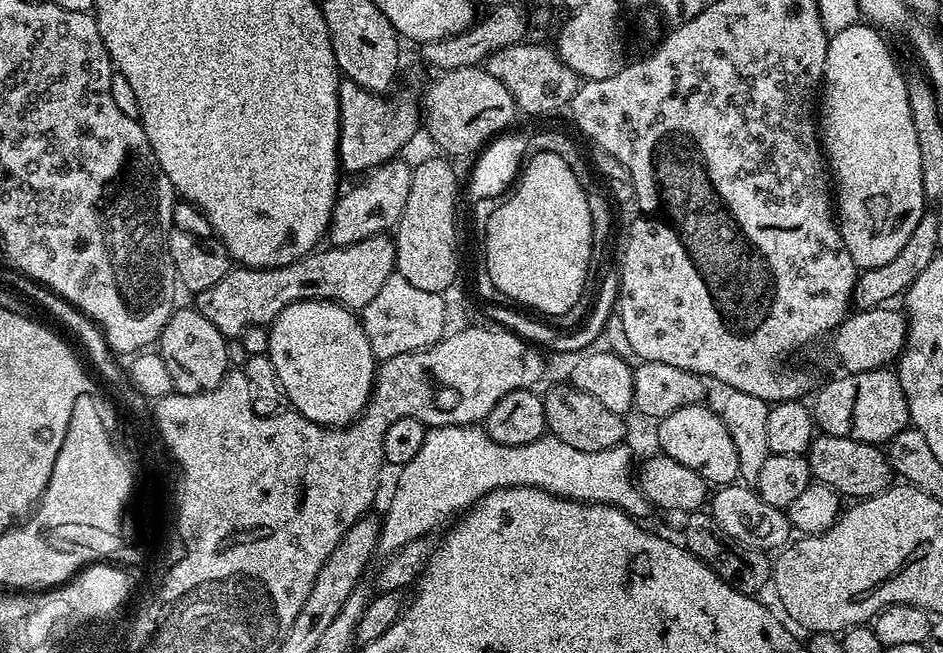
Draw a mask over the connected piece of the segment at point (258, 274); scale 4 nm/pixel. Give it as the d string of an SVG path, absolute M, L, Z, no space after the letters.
M391 235L362 238L362 242L332 246L329 249L329 252L309 252L301 260L277 268L233 267L232 271L226 274L226 278L222 278L222 282L210 286L210 290L195 293L194 306L203 316L210 318L214 326L218 326L223 336L233 338L232 336L242 335L247 328L256 328L259 324L271 325L272 321L278 318L278 314L286 310L286 306L303 300L333 300L344 308L363 310L368 303L374 301L374 296L385 285L386 280L396 272L396 241Z

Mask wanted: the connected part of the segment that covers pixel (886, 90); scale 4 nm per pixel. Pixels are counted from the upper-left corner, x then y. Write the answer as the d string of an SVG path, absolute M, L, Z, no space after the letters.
M857 22L844 30L831 33L828 49L826 50L826 66L824 67L824 82L822 85L822 103L818 108L818 135L822 141L822 147L826 157L827 167L830 169L830 180L834 185L834 208L838 213L838 227L840 237L844 240L846 250L850 258L856 264L857 269L878 268L886 266L906 246L910 234L918 226L918 222L926 211L926 201L922 190L922 154L918 150L918 134L914 132L914 118L910 114L910 102L908 101L909 81L904 81L888 44L877 29L867 22Z

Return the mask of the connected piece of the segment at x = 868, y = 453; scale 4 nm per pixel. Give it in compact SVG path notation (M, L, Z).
M819 433L813 437L807 450L808 465L817 483L832 487L843 497L852 500L865 500L889 487L892 471L887 455L879 445L858 442L848 436L830 436Z

